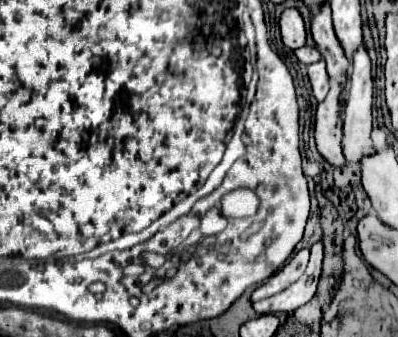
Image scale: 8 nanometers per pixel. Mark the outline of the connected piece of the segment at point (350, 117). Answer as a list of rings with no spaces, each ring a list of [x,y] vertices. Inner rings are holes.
[[[361,46],[353,58],[353,70],[351,70],[351,88],[349,88],[349,98],[347,98],[347,108],[343,114],[343,156],[347,162],[361,164],[361,158],[375,154],[375,146],[371,140],[371,106],[373,106],[373,78],[371,78],[371,60]]]

